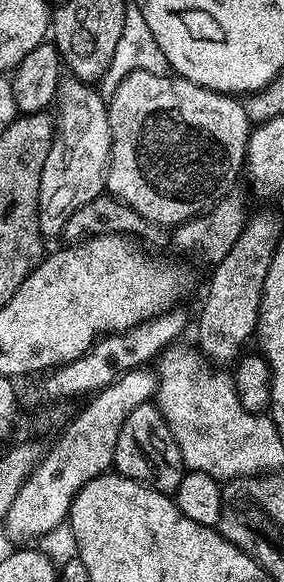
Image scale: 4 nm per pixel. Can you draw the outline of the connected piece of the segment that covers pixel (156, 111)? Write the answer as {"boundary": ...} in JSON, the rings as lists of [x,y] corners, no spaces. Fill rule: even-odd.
{"boundary":[[[133,72],[120,82],[116,94],[108,102],[110,110],[110,163],[106,166],[106,186],[105,191],[113,196],[121,204],[126,204],[136,214],[140,214],[146,220],[151,220],[154,224],[163,226],[177,226],[183,224],[185,220],[191,220],[193,216],[200,216],[203,212],[210,211],[231,191],[230,188],[238,180],[238,172],[243,171],[246,163],[246,144],[250,141],[252,131],[252,120],[248,115],[248,108],[241,99],[224,92],[213,92],[207,88],[202,88],[199,84],[193,84],[190,80],[184,79],[177,74],[169,76],[157,76],[147,72]]]}

